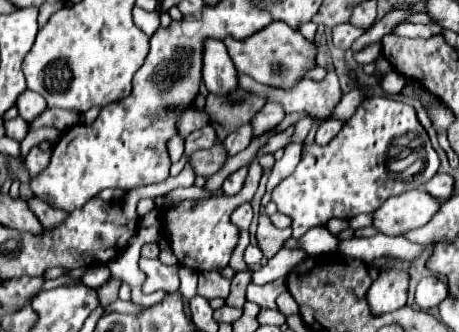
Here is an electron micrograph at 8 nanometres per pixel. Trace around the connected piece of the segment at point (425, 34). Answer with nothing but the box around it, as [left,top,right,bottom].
[393,23,442,39]

